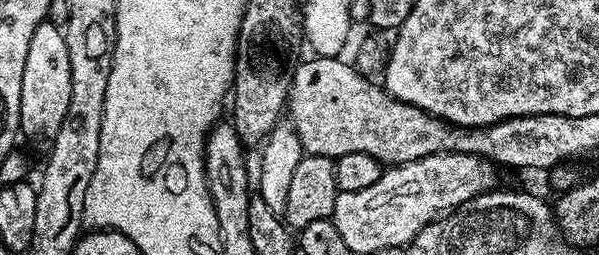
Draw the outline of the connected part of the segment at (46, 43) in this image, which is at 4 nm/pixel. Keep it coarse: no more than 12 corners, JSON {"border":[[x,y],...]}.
{"border":[[45,20],[29,40],[19,129],[46,143],[69,112],[69,48]]}

